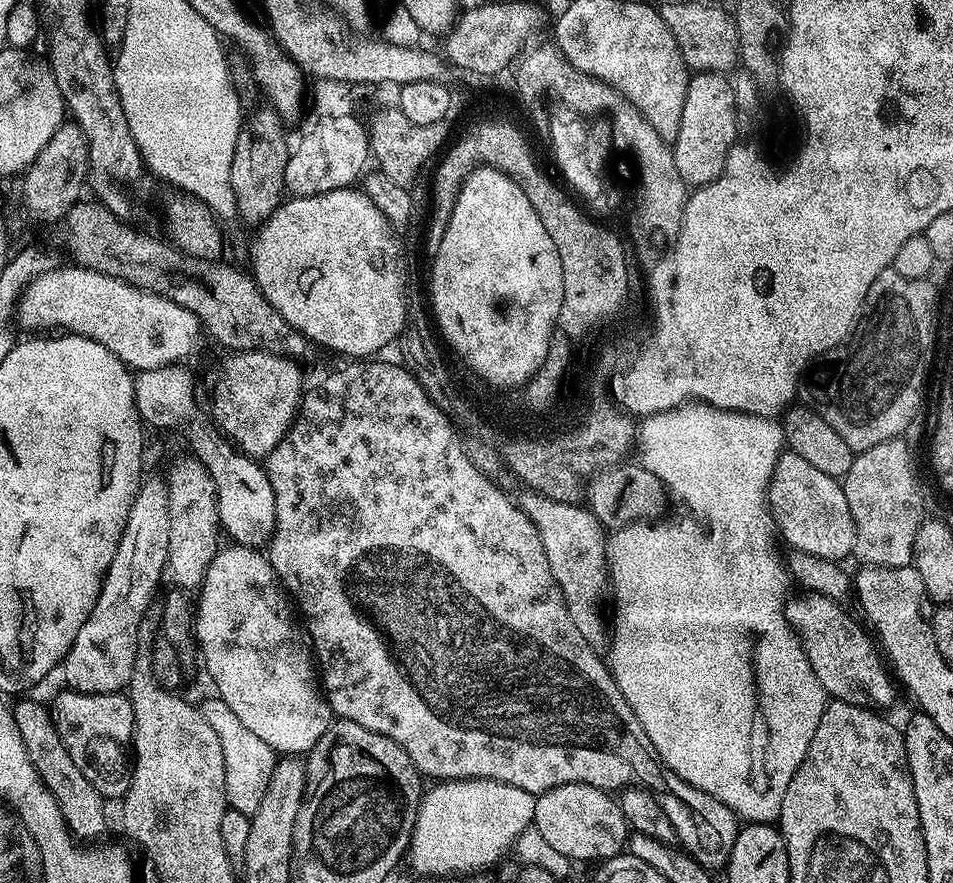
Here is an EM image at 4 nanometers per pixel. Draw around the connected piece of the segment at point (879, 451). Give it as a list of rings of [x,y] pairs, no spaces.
[[[904,438],[895,440],[887,440],[886,442],[878,442],[878,446],[870,446],[870,450],[859,453],[853,459],[850,470],[842,477],[844,493],[846,494],[846,502],[850,502],[850,514],[854,518],[854,530],[856,531],[856,551],[855,559],[860,559],[859,562],[864,566],[875,566],[878,568],[907,568],[913,563],[916,554],[916,535],[920,529],[922,521],[925,519],[924,500],[920,497],[920,484],[916,481],[916,472],[912,469],[912,452],[908,449],[908,444]]]

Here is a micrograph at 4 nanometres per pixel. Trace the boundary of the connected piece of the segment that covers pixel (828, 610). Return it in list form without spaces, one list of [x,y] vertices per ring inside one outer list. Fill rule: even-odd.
[[[805,591],[800,595],[793,595],[785,603],[784,616],[800,639],[825,693],[832,700],[850,702],[859,708],[885,710],[890,707],[896,700],[896,690],[884,670],[886,664],[873,637],[864,633],[863,626],[847,612],[843,603],[836,603],[818,592]]]

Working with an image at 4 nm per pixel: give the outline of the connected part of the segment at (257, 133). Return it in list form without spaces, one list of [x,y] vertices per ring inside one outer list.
[[[263,106],[252,117],[245,119],[240,126],[238,142],[234,146],[234,162],[230,166],[230,186],[234,186],[234,198],[236,199],[236,215],[248,224],[260,226],[274,214],[274,210],[282,203],[286,196],[284,175],[286,174],[286,162],[290,151],[290,140],[284,137],[285,121],[281,120],[278,113],[270,106]]]

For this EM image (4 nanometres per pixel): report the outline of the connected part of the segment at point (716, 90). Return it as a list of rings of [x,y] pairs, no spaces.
[[[698,72],[688,81],[686,106],[682,106],[682,126],[678,126],[678,138],[671,145],[678,174],[693,189],[714,182],[726,166],[732,144],[738,139],[736,107],[731,79],[719,72]]]

